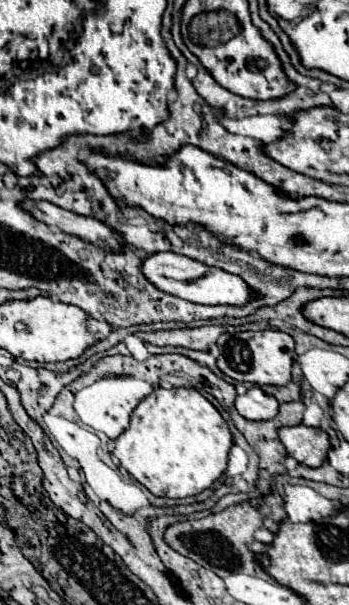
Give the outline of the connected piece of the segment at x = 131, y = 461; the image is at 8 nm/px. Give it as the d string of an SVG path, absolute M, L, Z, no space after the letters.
M155 387L135 407L135 411L131 415L131 425L115 439L113 455L153 495L179 499L179 497L189 497L189 495L201 493L203 489L211 487L223 475L223 471L227 469L227 453L229 453L231 445L233 445L233 439L231 439L225 419L197 389Z

